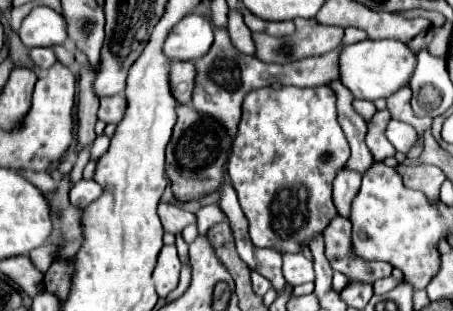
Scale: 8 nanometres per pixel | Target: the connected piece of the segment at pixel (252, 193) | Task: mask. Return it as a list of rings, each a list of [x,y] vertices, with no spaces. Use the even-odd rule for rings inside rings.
[[[265,87],[265,89],[255,89],[251,93],[245,95],[243,99],[243,117],[239,121],[239,127],[237,127],[237,135],[233,139],[233,151],[231,151],[231,157],[229,157],[229,163],[227,163],[227,171],[229,171],[229,177],[231,177],[231,183],[233,183],[233,189],[237,191],[237,197],[239,197],[239,205],[243,209],[243,213],[247,215],[249,219],[249,235],[251,235],[251,241],[255,247],[271,247],[271,245],[277,245],[279,241],[287,241],[293,237],[293,241],[297,243],[305,243],[309,241],[313,235],[317,235],[317,231],[323,231],[329,221],[337,215],[335,213],[335,207],[333,207],[333,201],[331,201],[331,183],[335,179],[335,175],[339,173],[339,169],[343,169],[345,165],[345,159],[349,159],[349,143],[343,135],[343,129],[339,127],[337,123],[337,109],[335,109],[335,91],[331,87],[313,87],[313,89],[301,89],[301,87],[281,87],[281,89],[271,89],[271,87]],[[299,187],[307,187],[307,199],[305,201],[295,201],[295,205],[291,207],[291,203],[283,203],[281,205],[281,199],[279,193],[287,193],[285,189],[299,189]]]

